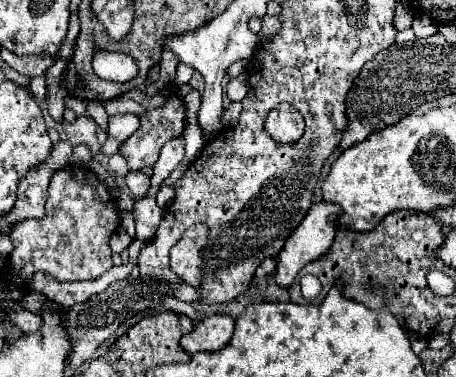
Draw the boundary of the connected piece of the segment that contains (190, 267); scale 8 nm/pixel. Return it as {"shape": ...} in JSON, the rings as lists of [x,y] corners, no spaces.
{"shape":[[[195,224],[187,228],[183,238],[171,248],[171,268],[185,282],[197,286],[199,278],[199,252],[207,244],[207,228],[203,224]]]}

